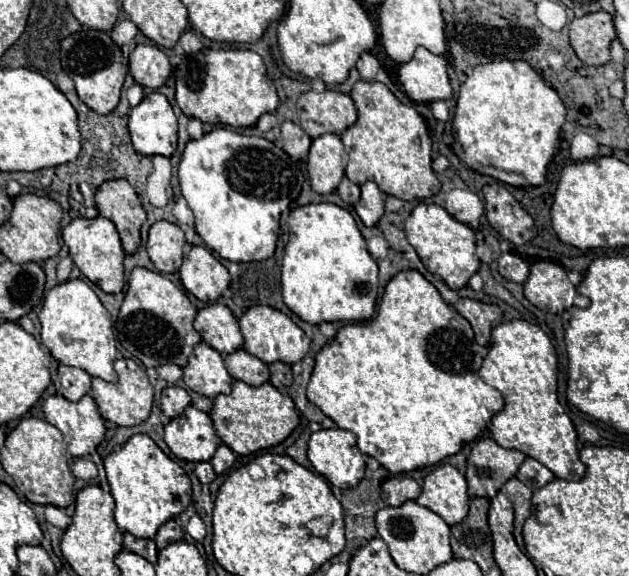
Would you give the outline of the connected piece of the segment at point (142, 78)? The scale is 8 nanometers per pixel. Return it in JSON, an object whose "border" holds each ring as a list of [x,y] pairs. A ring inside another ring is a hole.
{"border":[[[136,45],[130,53],[130,75],[148,89],[158,89],[170,77],[170,63],[156,45]]]}

